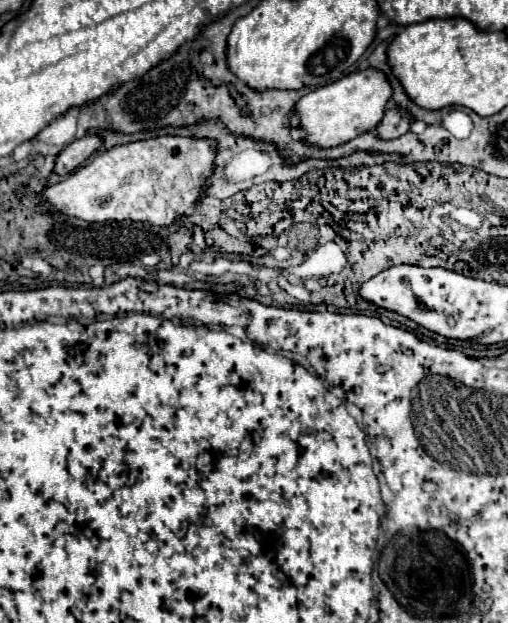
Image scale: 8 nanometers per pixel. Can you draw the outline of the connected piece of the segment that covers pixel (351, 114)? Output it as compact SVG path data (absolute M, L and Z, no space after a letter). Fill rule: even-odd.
M369 67L363 71L349 73L335 83L323 85L307 93L295 105L295 113L299 115L301 121L299 127L307 131L307 143L319 147L335 147L365 131L373 131L377 123L381 123L381 117L391 97L393 97L393 87L387 75L379 69Z

